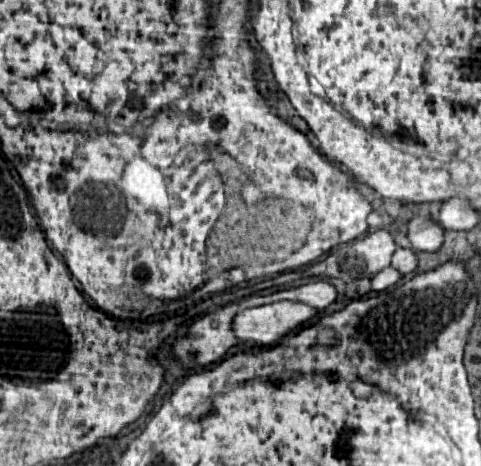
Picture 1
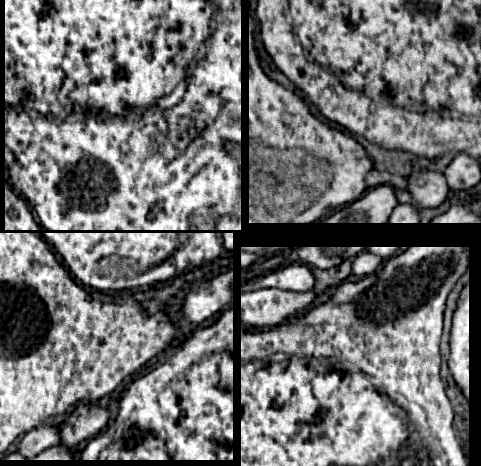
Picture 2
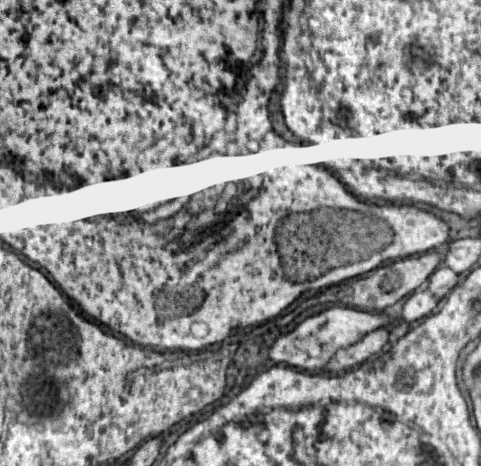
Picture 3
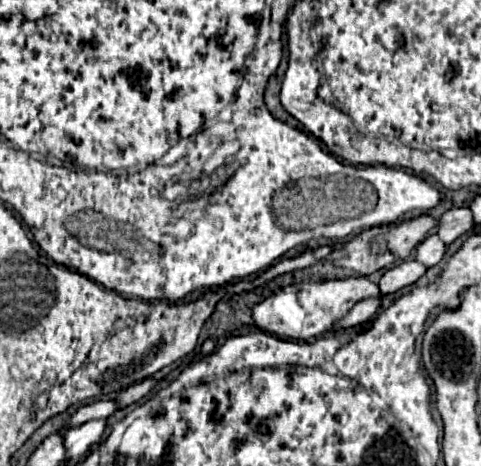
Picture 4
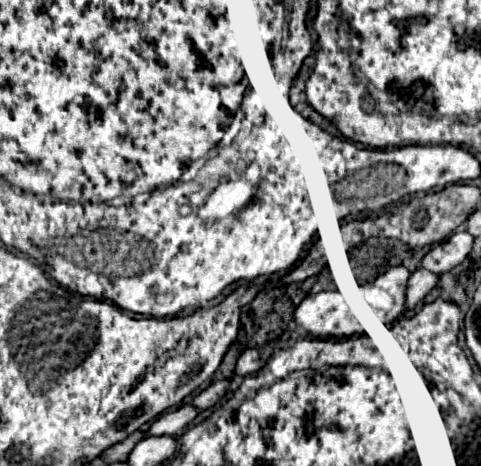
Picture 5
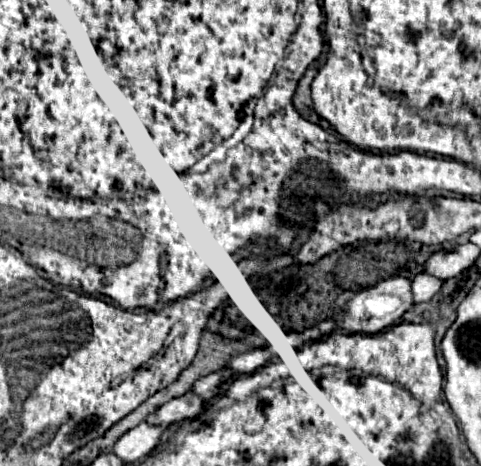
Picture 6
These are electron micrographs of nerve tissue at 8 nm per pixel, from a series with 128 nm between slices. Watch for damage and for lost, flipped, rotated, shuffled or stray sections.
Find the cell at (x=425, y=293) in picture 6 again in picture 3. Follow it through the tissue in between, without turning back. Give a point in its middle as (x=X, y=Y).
(x=356, y=354)

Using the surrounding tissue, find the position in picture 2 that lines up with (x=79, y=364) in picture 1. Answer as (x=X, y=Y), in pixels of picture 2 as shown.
(x=57, y=336)

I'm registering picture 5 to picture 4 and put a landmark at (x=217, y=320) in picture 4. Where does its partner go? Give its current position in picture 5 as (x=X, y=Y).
(x=249, y=330)

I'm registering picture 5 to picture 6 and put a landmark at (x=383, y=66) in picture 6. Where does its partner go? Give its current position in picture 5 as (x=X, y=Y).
(x=382, y=58)

